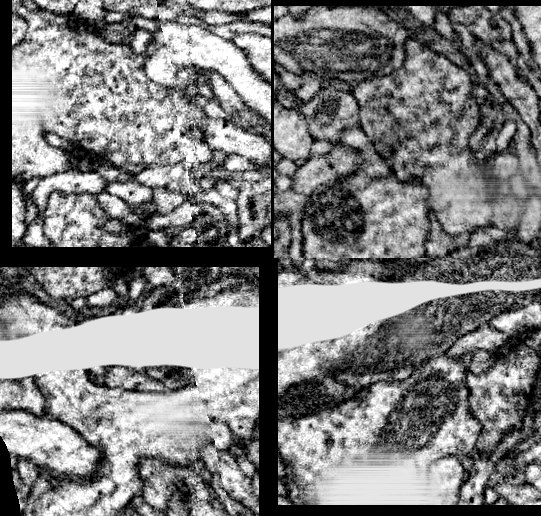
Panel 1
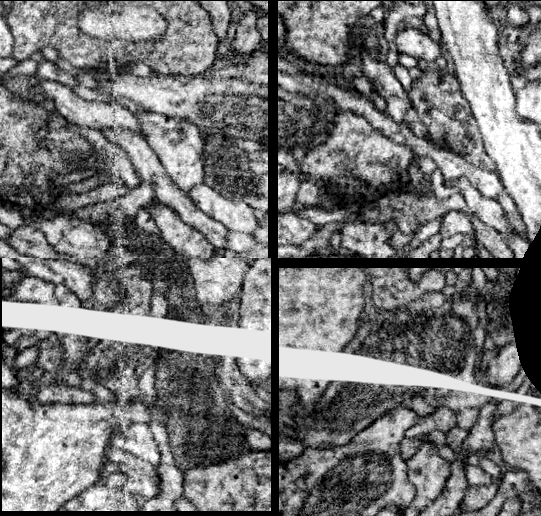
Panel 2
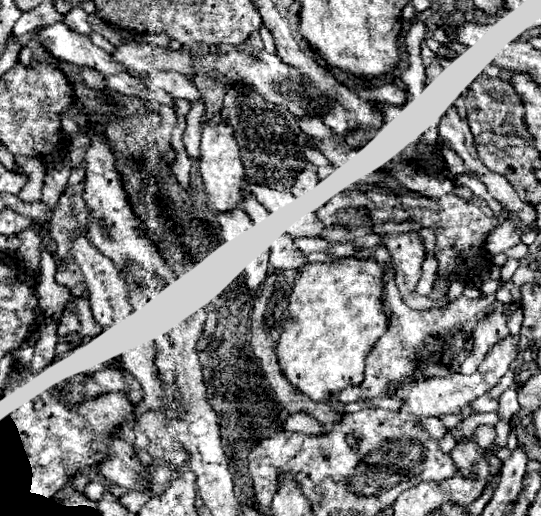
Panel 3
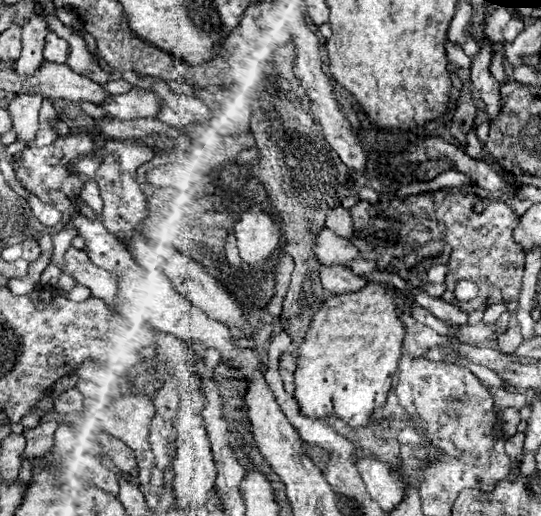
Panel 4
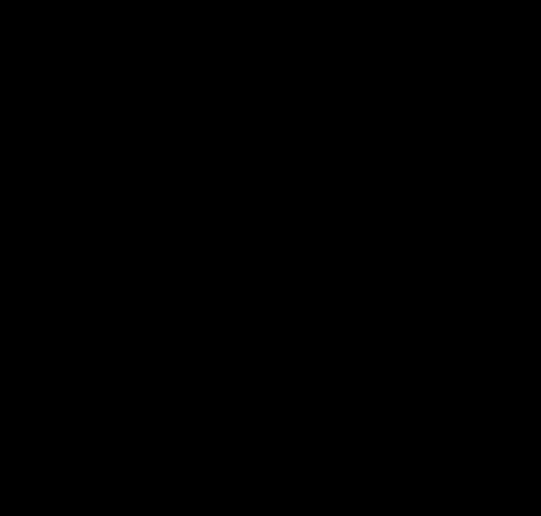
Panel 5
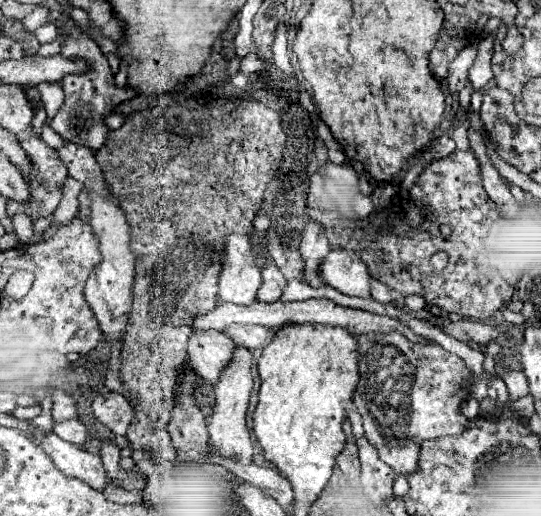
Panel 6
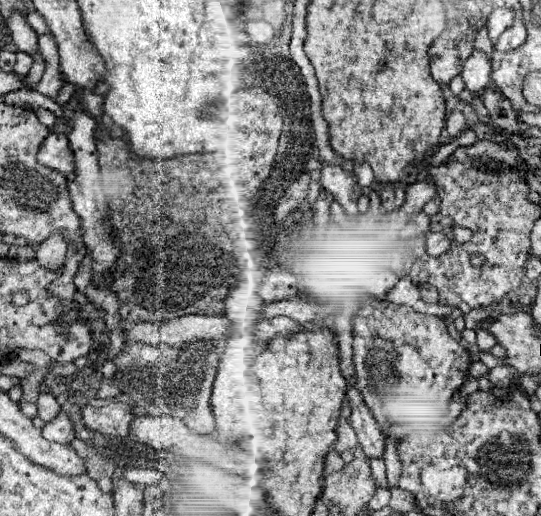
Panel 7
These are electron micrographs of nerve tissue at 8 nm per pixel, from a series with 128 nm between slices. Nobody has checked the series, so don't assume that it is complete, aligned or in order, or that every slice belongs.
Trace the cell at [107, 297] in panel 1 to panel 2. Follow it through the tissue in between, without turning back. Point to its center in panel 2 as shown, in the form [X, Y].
[25, 359]

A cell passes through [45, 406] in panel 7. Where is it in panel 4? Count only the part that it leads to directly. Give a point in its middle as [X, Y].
[120, 454]

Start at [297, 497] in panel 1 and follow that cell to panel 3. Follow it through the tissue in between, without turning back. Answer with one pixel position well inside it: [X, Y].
[346, 488]

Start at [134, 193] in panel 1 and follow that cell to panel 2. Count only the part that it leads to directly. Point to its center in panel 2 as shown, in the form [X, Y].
[9, 215]

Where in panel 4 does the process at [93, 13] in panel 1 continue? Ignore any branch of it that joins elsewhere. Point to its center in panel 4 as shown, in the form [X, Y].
[56, 49]

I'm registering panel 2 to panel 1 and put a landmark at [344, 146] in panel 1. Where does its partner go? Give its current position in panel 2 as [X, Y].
[284, 217]

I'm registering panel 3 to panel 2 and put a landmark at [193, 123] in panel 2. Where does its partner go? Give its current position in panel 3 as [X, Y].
[232, 99]

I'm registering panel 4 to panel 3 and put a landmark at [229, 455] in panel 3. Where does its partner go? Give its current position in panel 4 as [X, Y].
[246, 457]

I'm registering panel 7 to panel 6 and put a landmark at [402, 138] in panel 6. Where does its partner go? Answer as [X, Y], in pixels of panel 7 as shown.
[402, 129]

